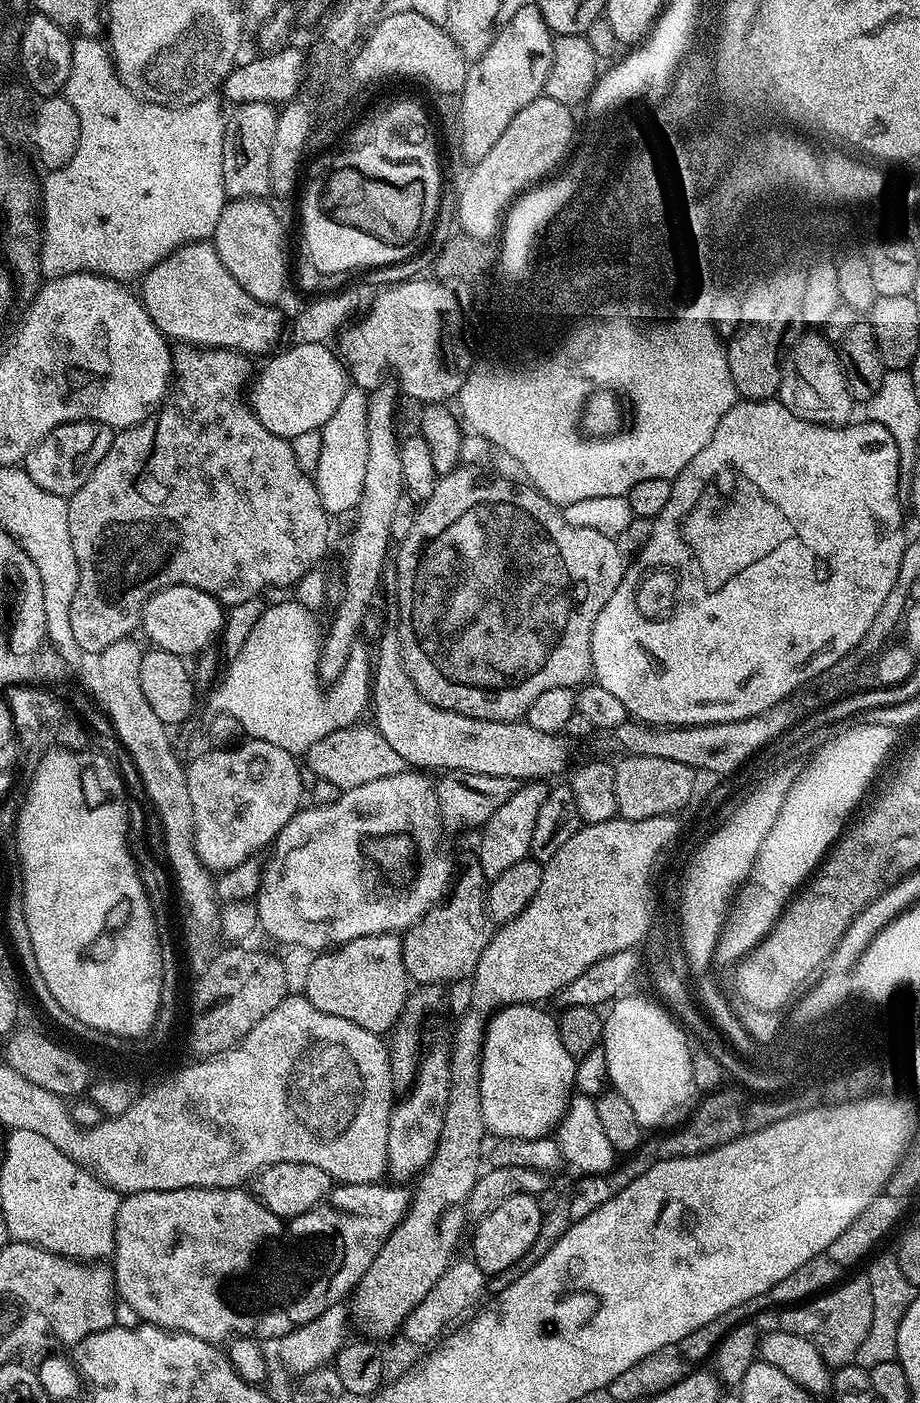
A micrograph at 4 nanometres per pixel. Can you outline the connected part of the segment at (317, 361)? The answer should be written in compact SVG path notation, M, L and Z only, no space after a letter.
M327 343L322 344L292 344L285 352L280 352L264 369L255 373L250 384L250 403L252 413L274 434L291 438L307 432L319 432L330 418L334 418L334 410L342 398L346 398L350 387L350 373L344 367L343 360L335 351L328 349Z

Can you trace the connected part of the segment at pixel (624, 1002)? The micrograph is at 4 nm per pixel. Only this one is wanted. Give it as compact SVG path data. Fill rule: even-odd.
M628 995L611 1001L608 1017L605 1015L602 1020L602 1047L611 1087L626 1098L641 1129L648 1130L662 1123L675 1108L687 1102L688 1095L693 1095L694 1052L688 1049L689 1033L659 1000L651 995Z

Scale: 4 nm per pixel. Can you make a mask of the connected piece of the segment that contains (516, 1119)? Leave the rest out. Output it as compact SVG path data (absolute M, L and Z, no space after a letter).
M505 1005L491 1016L485 1023L480 1054L479 1105L484 1127L491 1135L512 1139L547 1137L571 1100L577 1059L562 1044L557 1019L541 1007Z

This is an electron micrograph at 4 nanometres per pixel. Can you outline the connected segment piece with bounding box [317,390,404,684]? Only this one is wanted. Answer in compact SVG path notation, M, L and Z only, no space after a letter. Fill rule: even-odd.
M373 391L368 398L367 412L367 460L363 490L354 510L356 522L350 540L350 552L346 556L346 568L342 570L345 584L344 600L335 605L334 618L321 641L317 672L321 681L331 684L347 671L352 651L357 647L358 634L364 622L370 600L379 591L382 570L387 560L388 546L392 544L391 526L399 498L404 494L402 462L399 441L394 422L394 398L388 392Z

